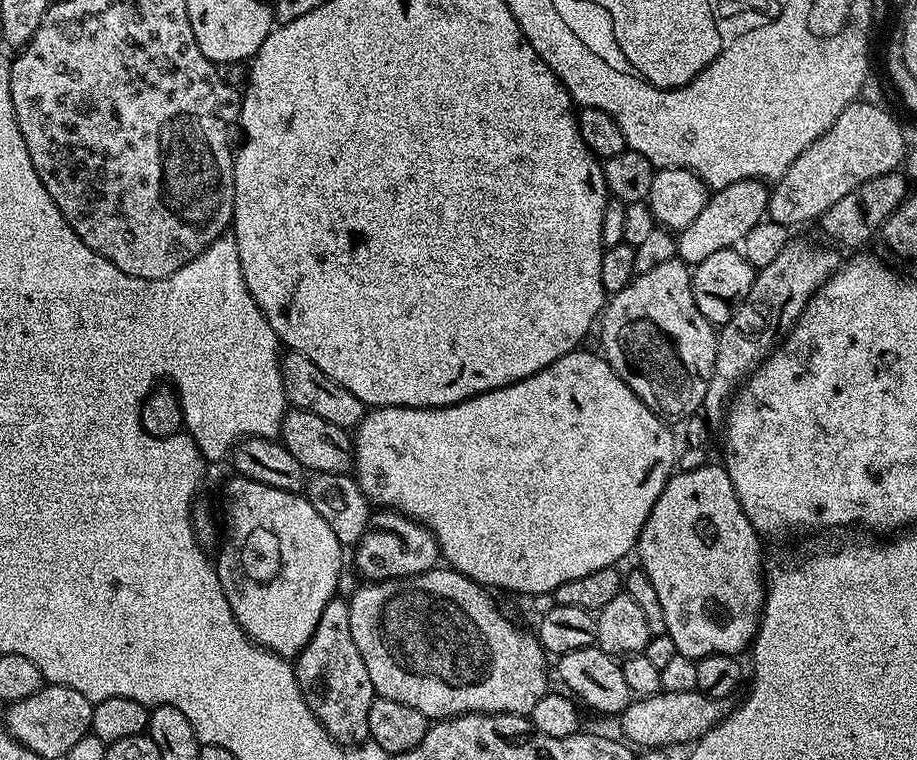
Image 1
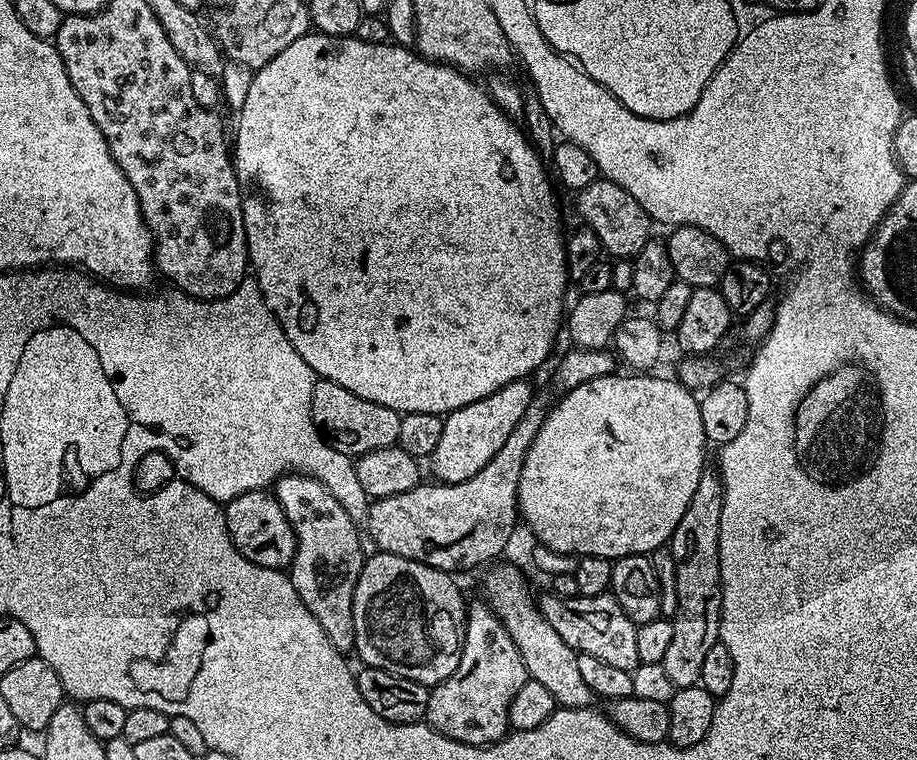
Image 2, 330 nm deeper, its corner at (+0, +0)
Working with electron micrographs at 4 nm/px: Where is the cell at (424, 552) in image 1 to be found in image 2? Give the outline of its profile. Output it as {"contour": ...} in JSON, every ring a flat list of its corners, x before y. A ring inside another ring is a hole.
{"contour":[[527,379,515,380,494,394,486,394,478,402,470,402,470,406,462,406,458,410,447,413,443,417,444,429,442,438,438,438,438,446,434,446,430,457,432,472,437,481,446,484,461,484,466,478,474,478,478,470,486,467,506,446,506,438,518,426,518,418,526,414,526,406,530,406,530,398,534,391,533,385,528,385]]}

